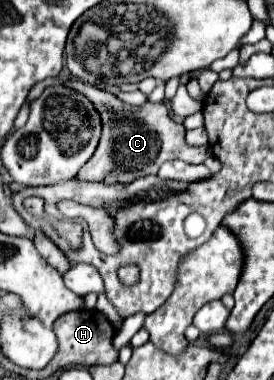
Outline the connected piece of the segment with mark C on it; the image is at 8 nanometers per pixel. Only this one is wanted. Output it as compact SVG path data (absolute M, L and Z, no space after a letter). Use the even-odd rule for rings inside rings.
M47 78L47 82L35 84L29 92L29 100L35 100L45 86L55 86L55 84L65 84L69 88L75 88L77 92L85 94L87 98L91 98L91 102L95 104L95 108L99 110L99 114L103 118L103 136L101 136L99 148L93 154L93 158L87 162L87 166L83 166L83 170L79 172L77 178L103 180L103 182L131 182L141 176L157 174L159 166L167 160L179 158L187 164L201 164L207 160L207 156L211 156L209 146L201 146L201 148L189 146L187 148L185 134L173 134L173 128L177 128L177 126L165 126L165 104L163 102L143 104L137 108L137 106L129 106L129 104L117 100L117 96L113 96L111 92L105 92L91 84L85 86L79 80L63 82L57 78Z

